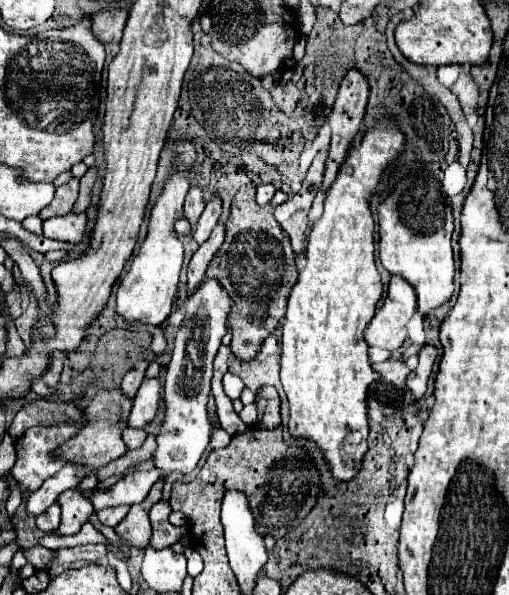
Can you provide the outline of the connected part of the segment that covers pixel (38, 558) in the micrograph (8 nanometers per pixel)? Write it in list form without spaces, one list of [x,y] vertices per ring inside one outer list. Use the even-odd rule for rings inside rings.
[[[34,546],[26,550],[26,558],[32,566],[36,566],[36,570],[42,570],[42,566],[46,566],[50,560],[54,560],[54,550],[48,550],[44,546]]]

